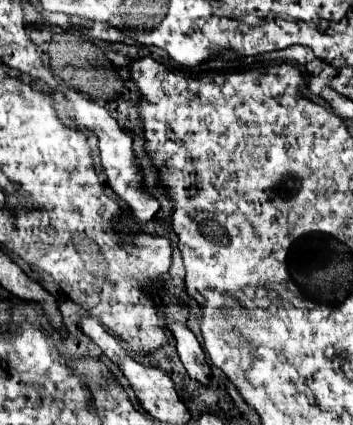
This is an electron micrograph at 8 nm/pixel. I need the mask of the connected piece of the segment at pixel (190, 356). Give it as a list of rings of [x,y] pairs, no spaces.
[[[165,323],[167,329],[173,333],[175,341],[177,341],[177,353],[187,369],[187,373],[197,379],[199,383],[207,385],[209,383],[209,365],[205,359],[205,353],[197,341],[197,337],[193,335],[191,329],[187,329],[187,325],[175,325],[175,323]]]

